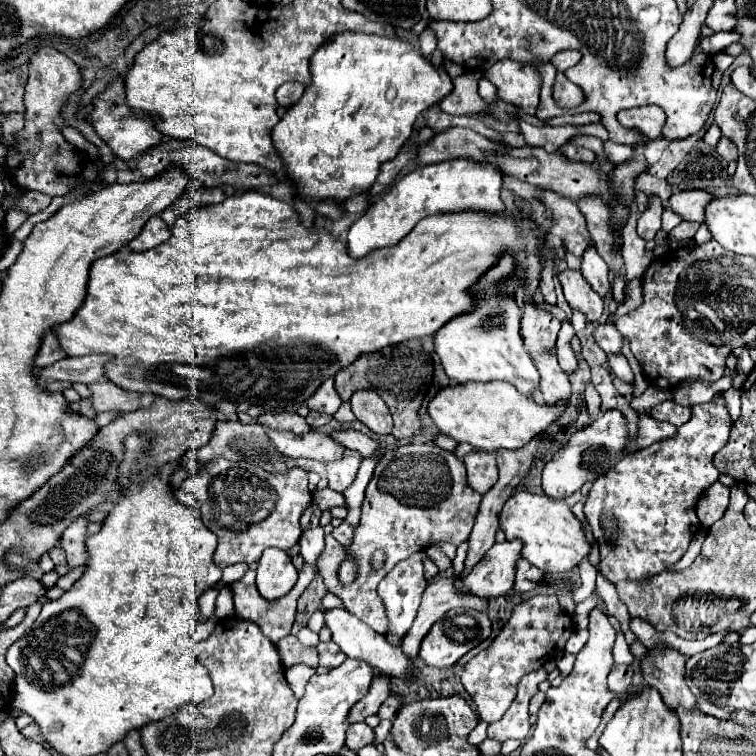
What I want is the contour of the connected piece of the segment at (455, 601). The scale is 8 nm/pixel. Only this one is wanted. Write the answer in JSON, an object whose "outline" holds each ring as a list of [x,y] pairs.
{"outline":[[[441,577],[435,583],[431,583],[425,589],[419,613],[413,621],[413,627],[409,629],[409,633],[403,639],[401,649],[405,651],[405,655],[413,655],[413,659],[417,659],[417,651],[421,647],[421,639],[429,633],[431,625],[441,619],[447,611],[451,609],[475,609],[475,611],[483,611],[487,609],[487,601],[479,599],[475,595],[459,595],[453,589],[453,579]]]}

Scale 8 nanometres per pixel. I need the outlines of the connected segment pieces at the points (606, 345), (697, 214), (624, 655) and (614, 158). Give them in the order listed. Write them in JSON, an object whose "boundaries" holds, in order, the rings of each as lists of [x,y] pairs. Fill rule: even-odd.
{"boundaries":[[[[599,323],[593,331],[593,339],[605,353],[619,353],[621,351],[621,333],[613,323]]],[[[673,189],[673,195],[669,197],[669,207],[673,213],[681,215],[685,221],[699,221],[703,223],[703,209],[705,203],[711,199],[711,193],[693,189],[693,191],[681,191]]],[[[619,628],[616,629],[616,634],[617,636],[613,648],[614,661],[617,664],[630,665],[635,657],[631,653],[629,645],[626,643],[625,637]]],[[[605,141],[605,143],[603,143],[603,149],[605,149],[605,155],[607,155],[605,161],[609,161],[609,163],[613,163],[613,165],[623,163],[623,161],[627,161],[627,159],[633,155],[633,151],[631,151],[629,145],[613,143],[613,141]]]]}

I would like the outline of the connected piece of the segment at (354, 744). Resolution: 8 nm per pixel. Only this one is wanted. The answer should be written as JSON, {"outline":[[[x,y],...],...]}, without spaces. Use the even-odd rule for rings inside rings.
{"outline":[[[365,721],[361,723],[353,723],[349,727],[349,733],[347,733],[347,739],[345,739],[345,745],[353,751],[359,751],[361,747],[365,745],[373,745],[375,743],[375,731],[373,727],[369,727]]]}

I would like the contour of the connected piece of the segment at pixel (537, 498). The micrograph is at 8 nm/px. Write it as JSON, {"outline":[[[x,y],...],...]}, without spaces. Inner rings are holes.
{"outline":[[[515,491],[499,513],[499,529],[503,529],[507,541],[521,539],[521,557],[533,563],[547,575],[563,575],[577,567],[577,563],[589,555],[589,543],[583,535],[581,523],[563,501],[549,499],[531,491]]]}

